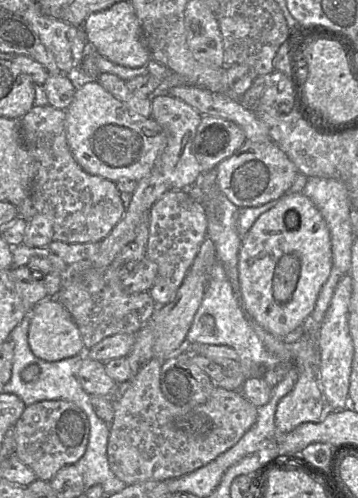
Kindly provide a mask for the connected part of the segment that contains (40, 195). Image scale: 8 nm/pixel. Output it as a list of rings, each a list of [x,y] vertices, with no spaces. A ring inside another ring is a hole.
[[[50,105],[34,106],[20,120],[20,133],[24,147],[36,166],[36,174],[28,196],[17,206],[19,217],[26,220],[34,215],[46,215],[53,225],[53,241],[65,243],[100,242],[121,220],[126,208],[116,183],[85,172],[76,162],[66,138],[66,112]]]

